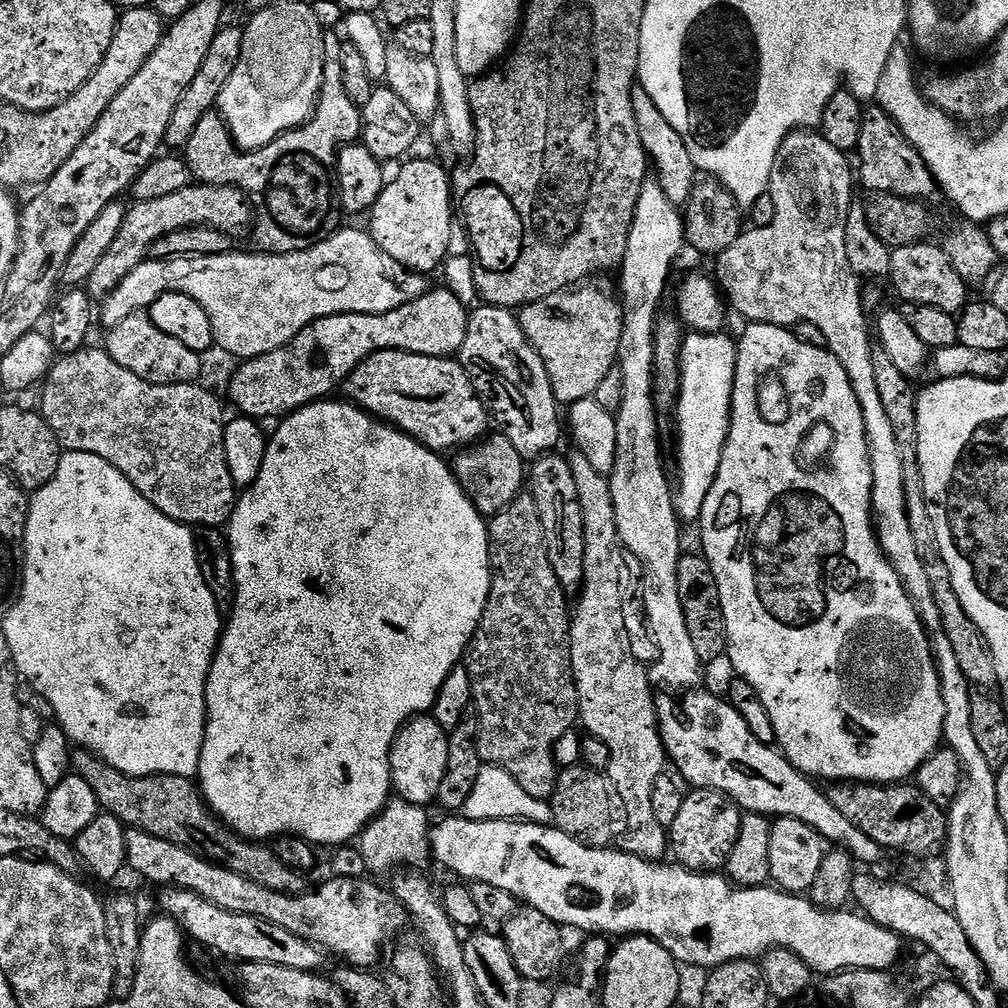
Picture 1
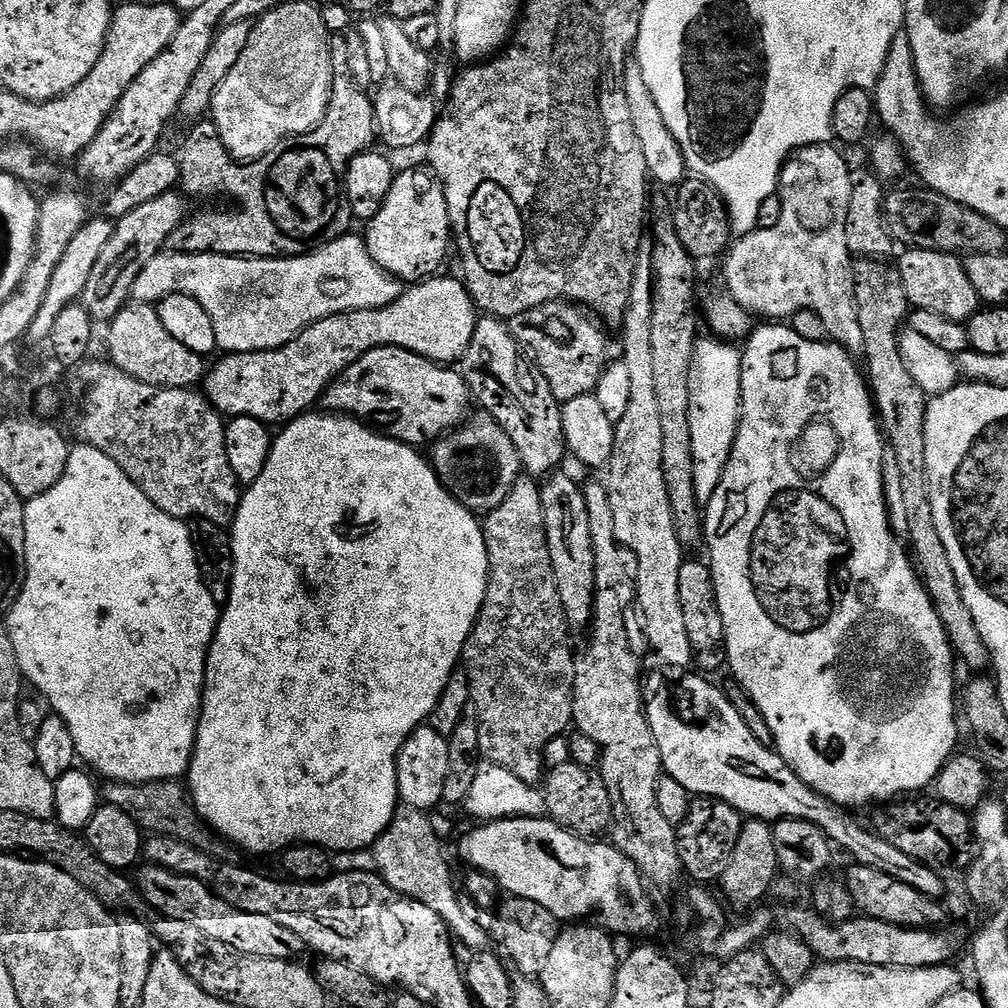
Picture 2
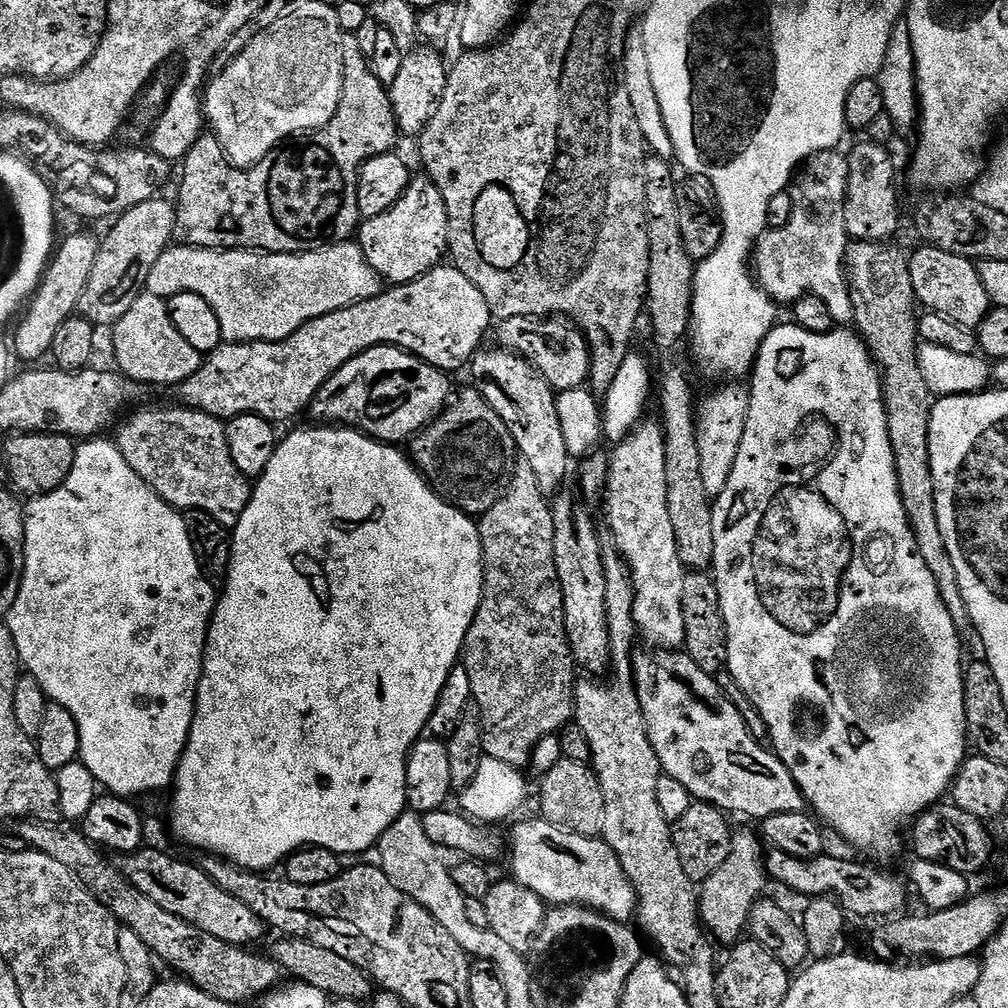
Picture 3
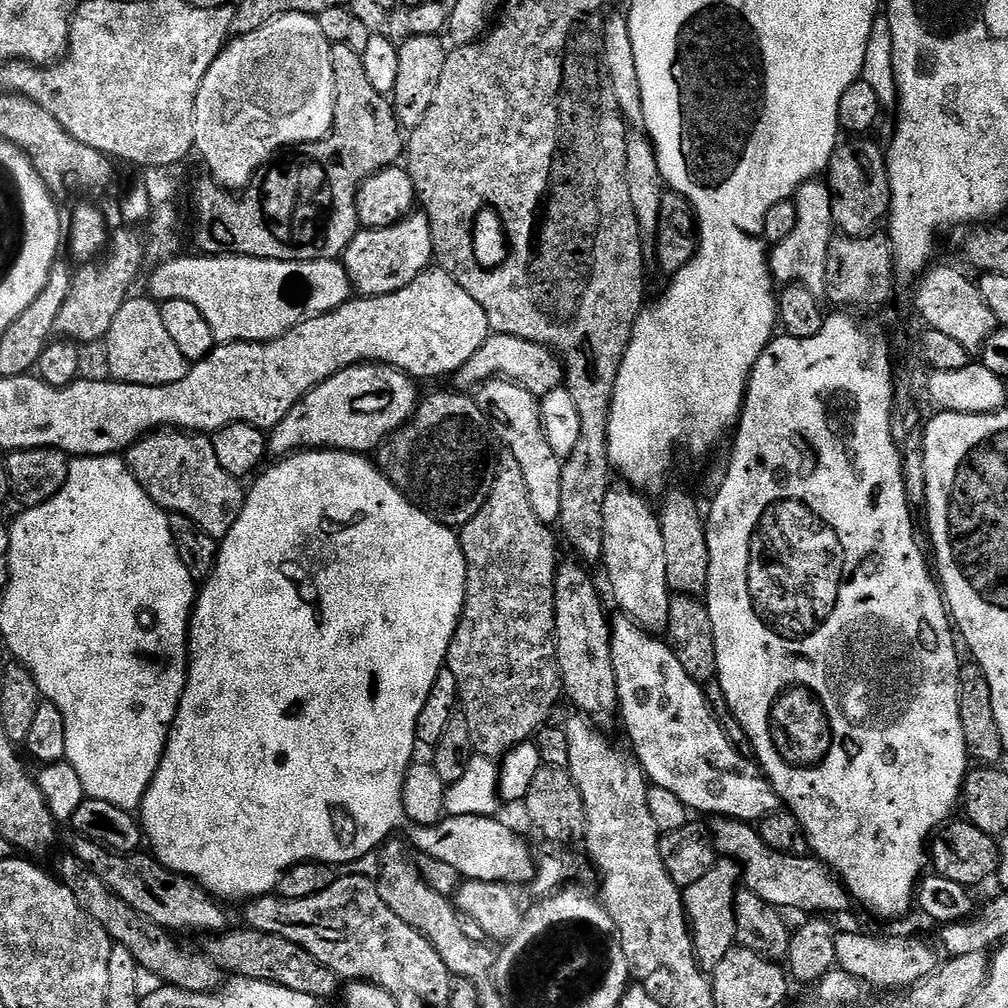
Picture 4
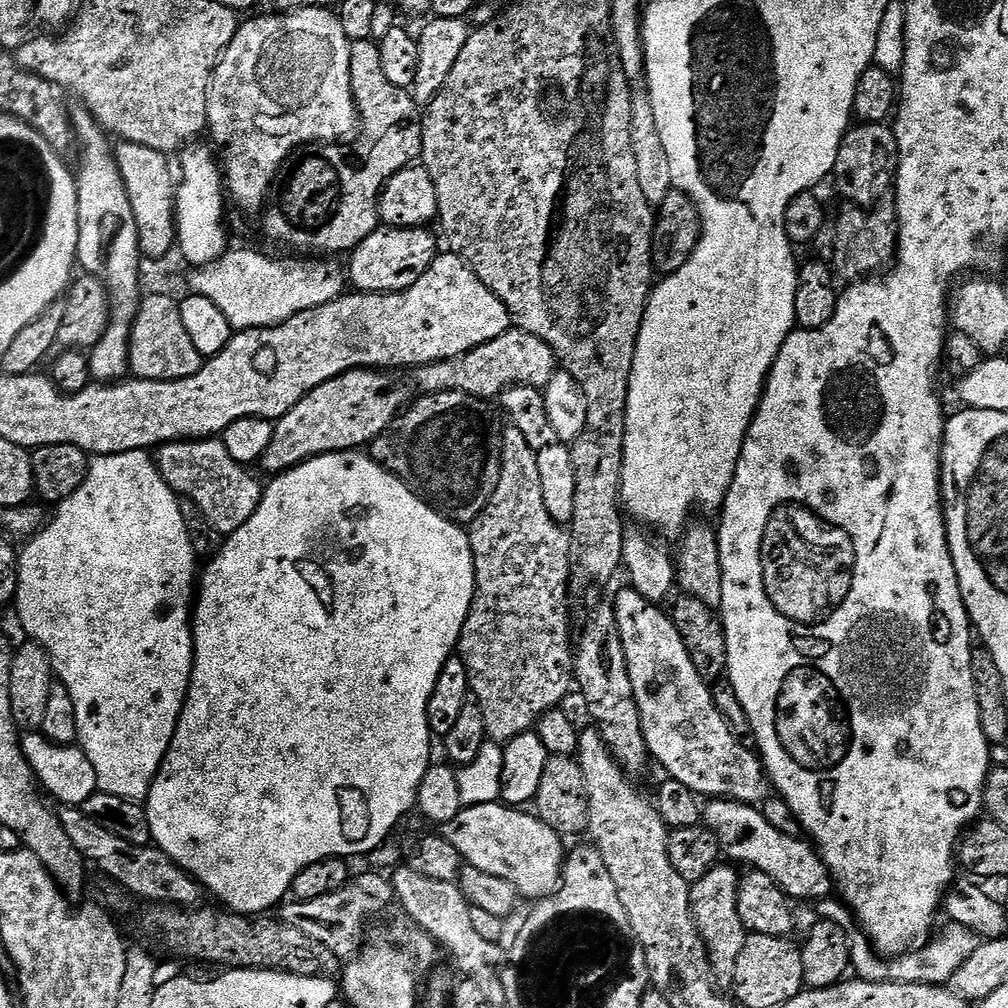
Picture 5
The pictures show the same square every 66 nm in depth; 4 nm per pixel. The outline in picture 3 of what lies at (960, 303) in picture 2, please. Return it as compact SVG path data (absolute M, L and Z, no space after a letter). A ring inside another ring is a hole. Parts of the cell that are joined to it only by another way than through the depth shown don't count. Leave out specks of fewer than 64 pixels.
M931 246L921 249L909 257L908 269L913 283L917 303L927 311L936 313L941 321L957 324L960 328L975 330L987 318L990 301L986 286L980 281L980 269L975 263L958 254L946 254Z

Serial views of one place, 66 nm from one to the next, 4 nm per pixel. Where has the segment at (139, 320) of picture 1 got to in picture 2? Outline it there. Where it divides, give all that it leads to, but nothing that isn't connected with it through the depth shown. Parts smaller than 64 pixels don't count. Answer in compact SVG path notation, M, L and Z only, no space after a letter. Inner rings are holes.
M129 302L107 325L107 359L123 372L159 388L191 388L205 379L206 360L194 350L182 346L166 326L162 326L159 311L150 304Z

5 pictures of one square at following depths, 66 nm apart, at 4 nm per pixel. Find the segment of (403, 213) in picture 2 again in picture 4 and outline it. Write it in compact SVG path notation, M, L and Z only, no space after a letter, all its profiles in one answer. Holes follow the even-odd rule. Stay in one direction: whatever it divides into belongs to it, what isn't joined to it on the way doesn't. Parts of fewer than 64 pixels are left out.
M413 214L385 228L369 228L356 233L342 258L360 296L385 296L397 292L428 271L433 263L434 224L424 216Z

